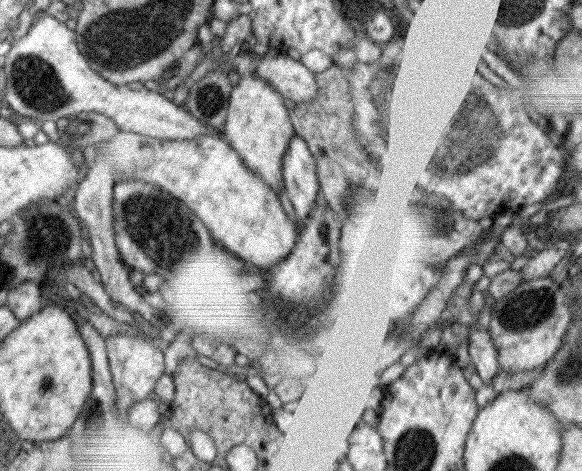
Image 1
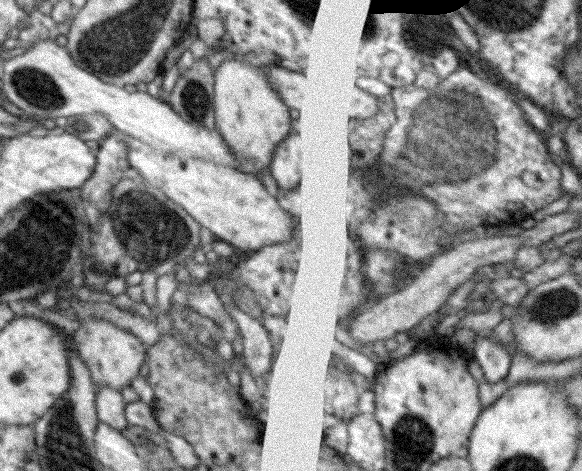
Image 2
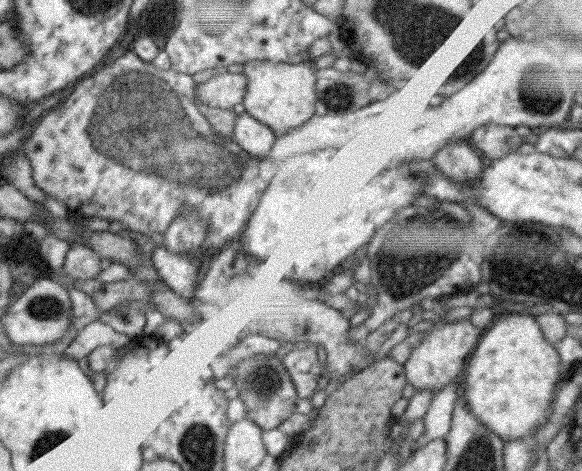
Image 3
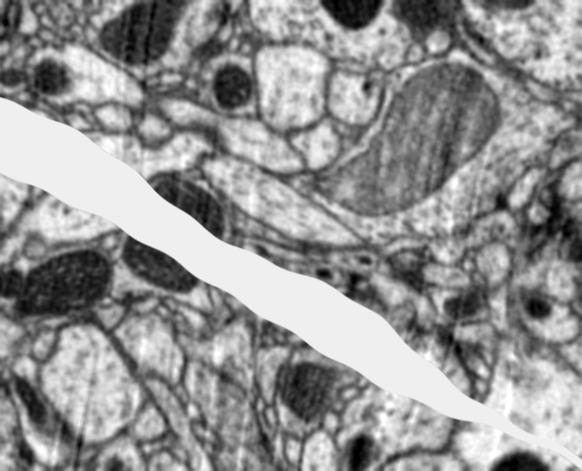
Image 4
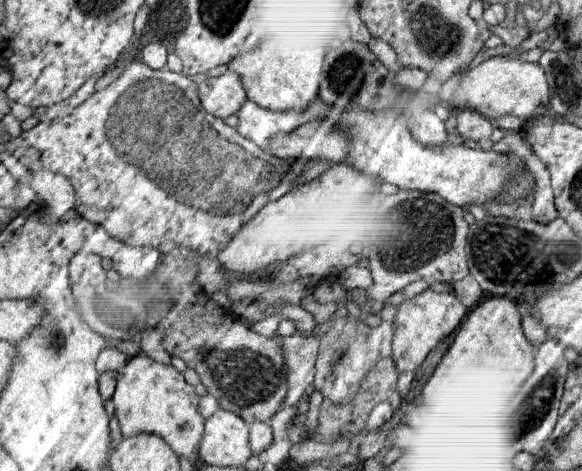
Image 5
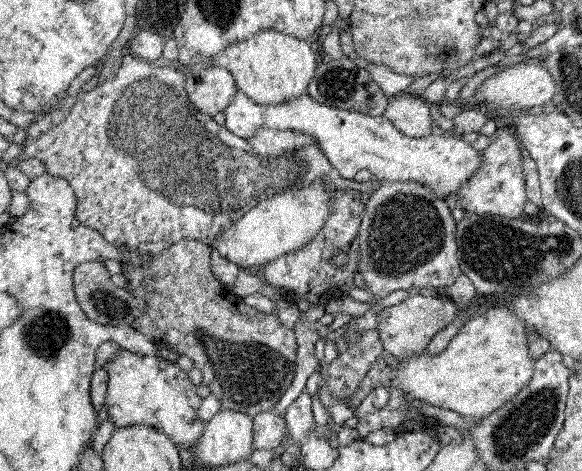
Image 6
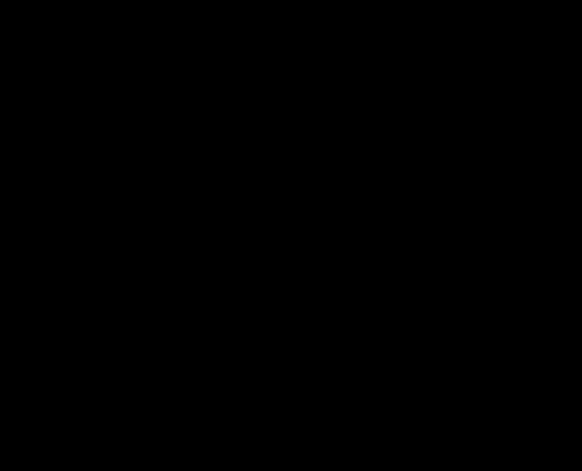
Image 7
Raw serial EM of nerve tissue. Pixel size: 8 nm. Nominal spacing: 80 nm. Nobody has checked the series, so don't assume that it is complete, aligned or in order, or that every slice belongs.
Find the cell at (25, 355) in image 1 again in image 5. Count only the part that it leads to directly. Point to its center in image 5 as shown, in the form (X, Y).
(489, 358)

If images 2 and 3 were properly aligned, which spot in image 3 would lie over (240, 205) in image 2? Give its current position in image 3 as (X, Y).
(302, 190)

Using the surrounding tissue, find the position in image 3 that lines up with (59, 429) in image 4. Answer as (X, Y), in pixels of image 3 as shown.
(531, 416)

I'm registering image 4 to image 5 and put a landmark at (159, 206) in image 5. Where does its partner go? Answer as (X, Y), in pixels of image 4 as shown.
(432, 208)

